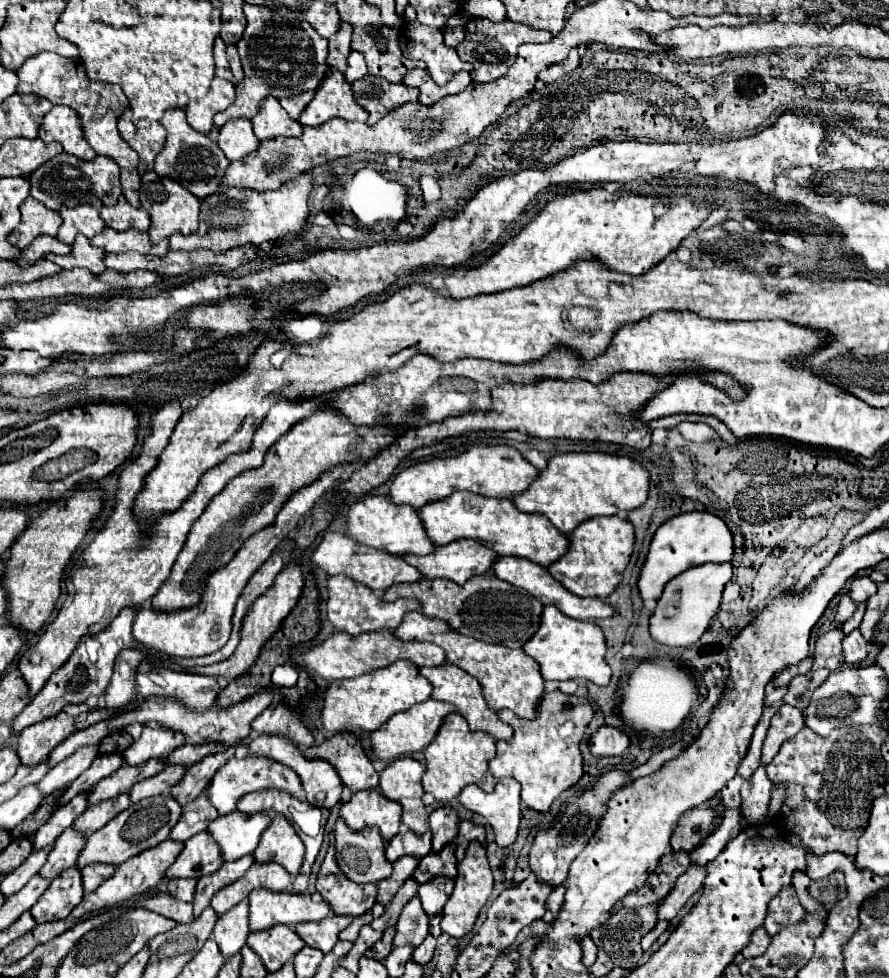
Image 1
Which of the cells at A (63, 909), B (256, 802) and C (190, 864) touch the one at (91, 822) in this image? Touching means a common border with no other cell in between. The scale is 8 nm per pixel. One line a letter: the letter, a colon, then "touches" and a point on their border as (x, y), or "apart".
A: apart
B: apart
C: apart

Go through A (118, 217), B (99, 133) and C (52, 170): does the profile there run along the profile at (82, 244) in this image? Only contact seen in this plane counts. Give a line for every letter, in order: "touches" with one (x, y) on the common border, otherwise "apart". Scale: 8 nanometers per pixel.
A: apart
B: apart
C: apart

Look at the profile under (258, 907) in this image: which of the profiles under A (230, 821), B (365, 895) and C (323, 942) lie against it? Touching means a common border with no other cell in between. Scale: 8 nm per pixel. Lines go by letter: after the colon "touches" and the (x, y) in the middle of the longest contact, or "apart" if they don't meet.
A: apart
B: touches (328, 903)
C: touches (314, 920)

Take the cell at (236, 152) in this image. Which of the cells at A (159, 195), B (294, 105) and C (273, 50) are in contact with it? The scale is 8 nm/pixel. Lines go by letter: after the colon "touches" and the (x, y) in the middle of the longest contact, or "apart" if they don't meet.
A: apart
B: apart
C: touches (236, 118)

